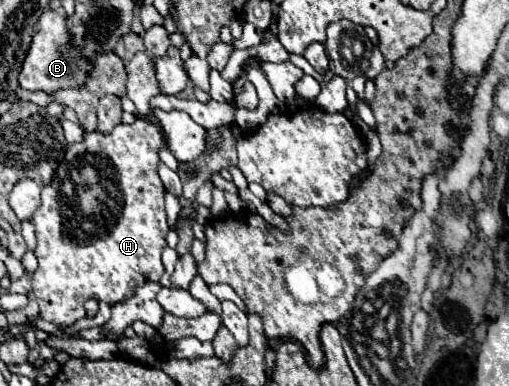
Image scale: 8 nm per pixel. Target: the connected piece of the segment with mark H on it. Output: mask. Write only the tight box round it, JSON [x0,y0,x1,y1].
[32,113,170,329]

